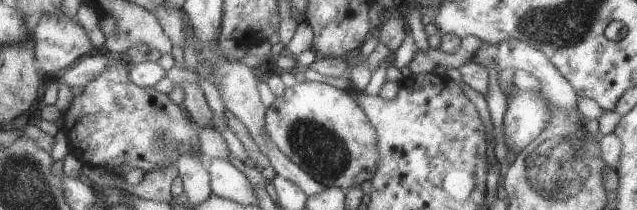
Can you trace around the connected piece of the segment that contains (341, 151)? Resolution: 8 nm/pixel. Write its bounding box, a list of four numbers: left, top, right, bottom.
[266,80,379,189]

